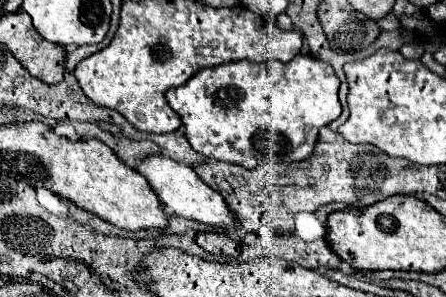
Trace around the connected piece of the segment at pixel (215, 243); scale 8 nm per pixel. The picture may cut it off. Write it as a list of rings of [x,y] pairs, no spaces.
[[[217,230],[197,234],[197,244],[205,252],[215,254],[215,256],[233,256],[233,258],[237,258],[241,254],[239,242],[231,240],[225,232],[217,232]]]

